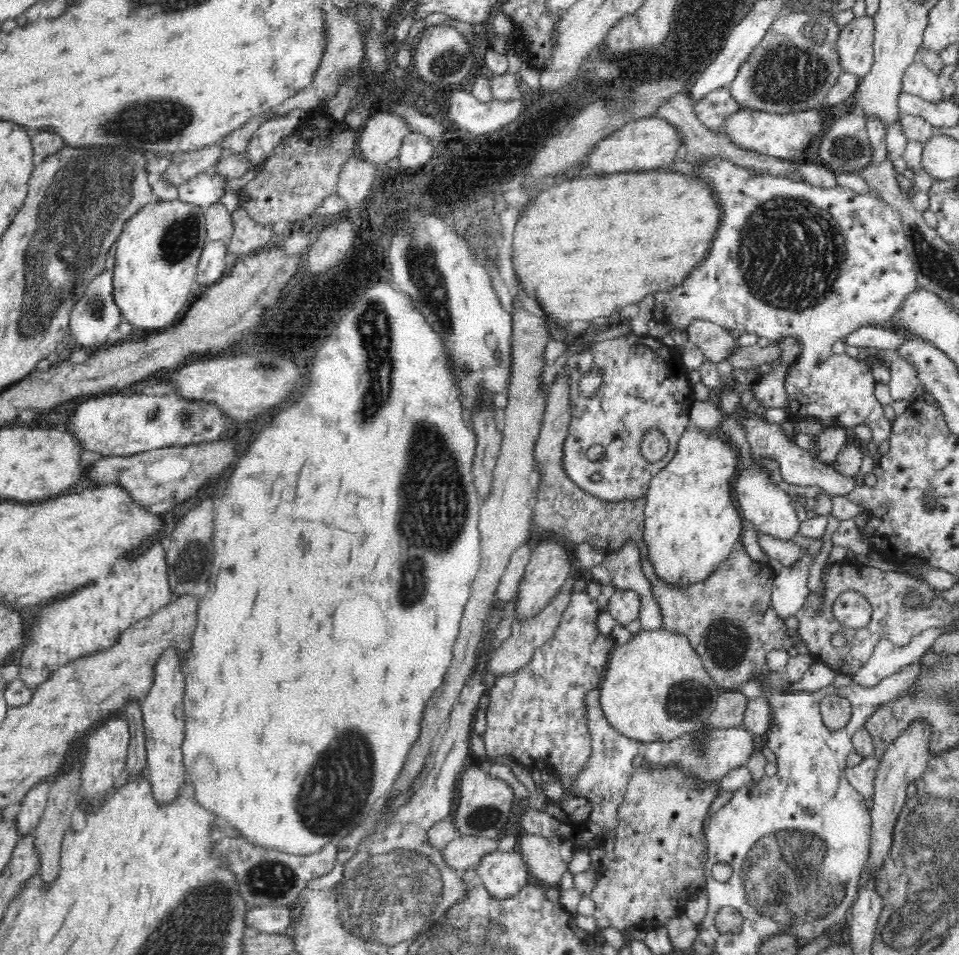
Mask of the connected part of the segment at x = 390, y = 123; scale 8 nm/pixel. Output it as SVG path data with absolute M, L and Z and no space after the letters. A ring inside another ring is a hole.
M377 111L374 116L366 116L356 140L358 157L373 165L394 160L406 133L406 123L388 111Z

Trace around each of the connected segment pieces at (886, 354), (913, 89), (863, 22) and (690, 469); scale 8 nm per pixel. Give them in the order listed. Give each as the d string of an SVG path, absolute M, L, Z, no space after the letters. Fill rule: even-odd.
M867 349L867 352L868 354L875 354L875 356L881 356L881 358L890 363L891 377L888 386L892 401L911 400L911 395L915 392L916 388L920 387L914 367L908 361L900 359L894 349Z
M919 58L905 66L901 79L901 89L910 95L938 101L942 96L939 74L925 66Z
M854 18L841 30L836 42L840 70L857 78L866 75L873 64L873 20Z
M689 426L674 460L650 481L644 496L642 546L654 575L670 589L687 589L707 581L729 559L742 522L730 496L736 455L728 444L703 429Z

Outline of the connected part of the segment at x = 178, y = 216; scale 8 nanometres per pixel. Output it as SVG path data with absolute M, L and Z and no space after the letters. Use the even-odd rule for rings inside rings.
M178 199L163 203L154 201L130 218L115 240L112 301L120 311L120 320L128 322L133 330L171 326L182 308L188 306L205 241L202 209Z

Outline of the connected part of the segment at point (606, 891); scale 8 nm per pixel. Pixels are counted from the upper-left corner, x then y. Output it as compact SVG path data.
M638 769L634 776L631 777L629 783L627 784L627 791L623 801L621 802L619 808L620 824L617 830L617 835L614 838L615 842L615 859L613 861L604 861L603 866L600 867L597 872L597 880L594 884L594 888L590 891L590 898L595 904L595 912L593 916L595 917L596 929L592 935L598 934L600 930L605 928L616 928L616 930L623 931L627 927L632 925L642 926L644 928L660 927L668 916L672 914L677 914L681 912L686 906L687 902L692 899L694 894L699 893L704 890L705 884L705 869L704 864L707 858L703 856L704 850L707 850L705 833L701 828L701 821L705 816L710 804L716 796L717 784L711 787L694 787L692 781L688 781L683 774L677 772L677 770L668 770L668 772L656 772L656 774L647 774L645 770Z

